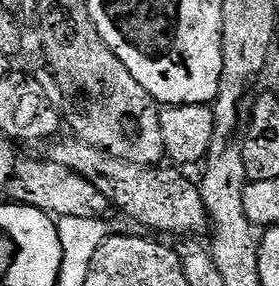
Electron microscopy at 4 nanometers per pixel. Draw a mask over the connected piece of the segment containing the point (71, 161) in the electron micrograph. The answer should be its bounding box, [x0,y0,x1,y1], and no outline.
[48,135,210,235]

